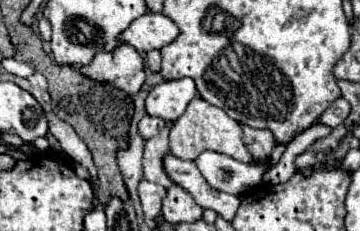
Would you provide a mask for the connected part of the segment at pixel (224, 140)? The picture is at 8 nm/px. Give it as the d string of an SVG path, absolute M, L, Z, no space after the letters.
M195 96L189 102L187 110L183 112L183 116L173 124L173 128L169 132L169 148L173 150L173 156L177 156L181 160L195 160L201 152L213 150L213 152L231 156L231 158L235 158L239 162L253 164L253 158L251 158L249 150L243 144L241 124L235 122L233 118L229 118L221 108L205 102L199 96Z

